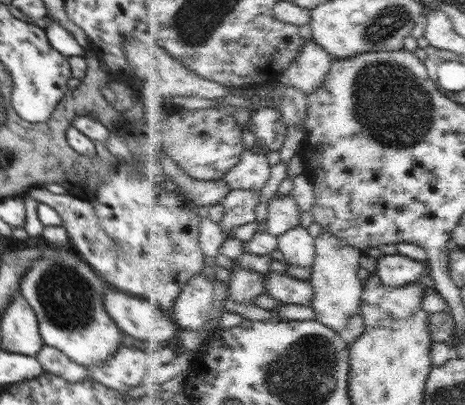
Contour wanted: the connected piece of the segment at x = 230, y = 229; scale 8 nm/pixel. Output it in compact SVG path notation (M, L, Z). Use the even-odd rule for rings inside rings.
M233 190L222 203L226 208L226 216L222 227L226 238L235 238L234 230L238 226L246 226L258 220L258 208L262 204L260 190Z

